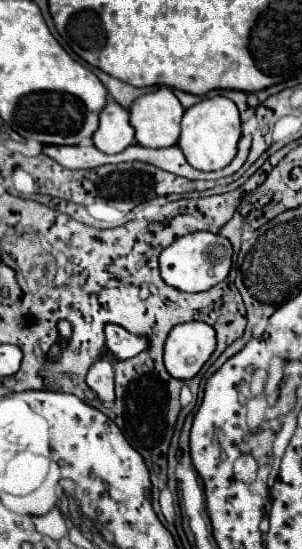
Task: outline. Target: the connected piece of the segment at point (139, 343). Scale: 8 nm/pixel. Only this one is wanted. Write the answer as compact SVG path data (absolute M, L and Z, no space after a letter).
M116 325L116 329L118 329L120 339L122 339L120 349L126 351L126 355L120 355L120 357L130 359L130 357L142 353L144 349L150 349L150 341L148 341L148 337L144 337L144 335L132 335L132 333L128 333L126 329L122 329L122 327L118 327L118 325Z

